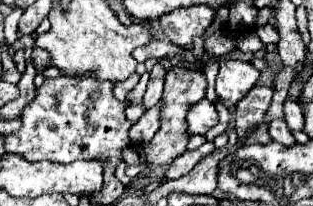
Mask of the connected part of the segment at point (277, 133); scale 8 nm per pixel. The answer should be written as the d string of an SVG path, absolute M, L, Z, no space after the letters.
M275 119L275 121L269 123L269 135L271 135L273 141L283 143L283 145L293 145L295 143L295 139L293 139L293 135L287 129L287 125L285 125L283 119Z

